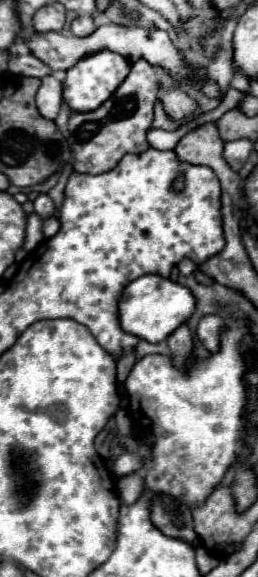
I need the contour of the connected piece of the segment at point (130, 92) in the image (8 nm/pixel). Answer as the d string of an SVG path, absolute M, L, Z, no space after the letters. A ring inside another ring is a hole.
M138 59L136 63L132 63L130 75L98 109L70 115L68 131L72 135L72 167L76 173L100 175L112 171L124 155L142 153L150 147L146 141L146 133L152 127L154 105L158 101L158 89L164 79L166 71L162 67L150 65L146 59Z

